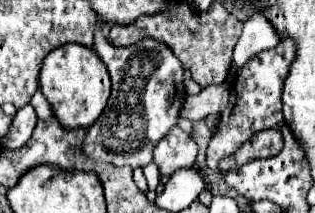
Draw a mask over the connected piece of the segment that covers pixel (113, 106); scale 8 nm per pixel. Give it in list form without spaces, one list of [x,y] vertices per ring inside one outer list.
[[[99,26],[93,48],[105,62],[113,88],[107,108],[87,130],[83,152],[93,160],[111,162],[115,166],[143,168],[153,160],[155,144],[177,124],[179,110],[185,102],[183,66],[165,42],[143,38],[137,46],[117,48],[103,38]]]

